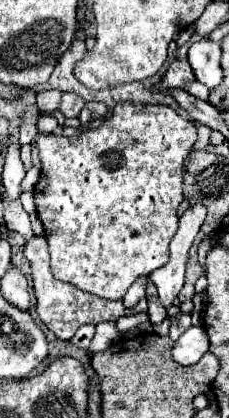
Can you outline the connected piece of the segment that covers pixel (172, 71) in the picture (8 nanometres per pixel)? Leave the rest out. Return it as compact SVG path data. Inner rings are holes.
M175 59L171 65L169 65L169 69L167 69L167 73L165 73L165 77L161 79L161 83L159 85L155 85L155 89L159 89L159 91L163 91L163 89L169 89L169 87L179 87L179 89L183 89L187 83L191 83L195 77L193 77L193 71L191 71L191 65L187 59Z

